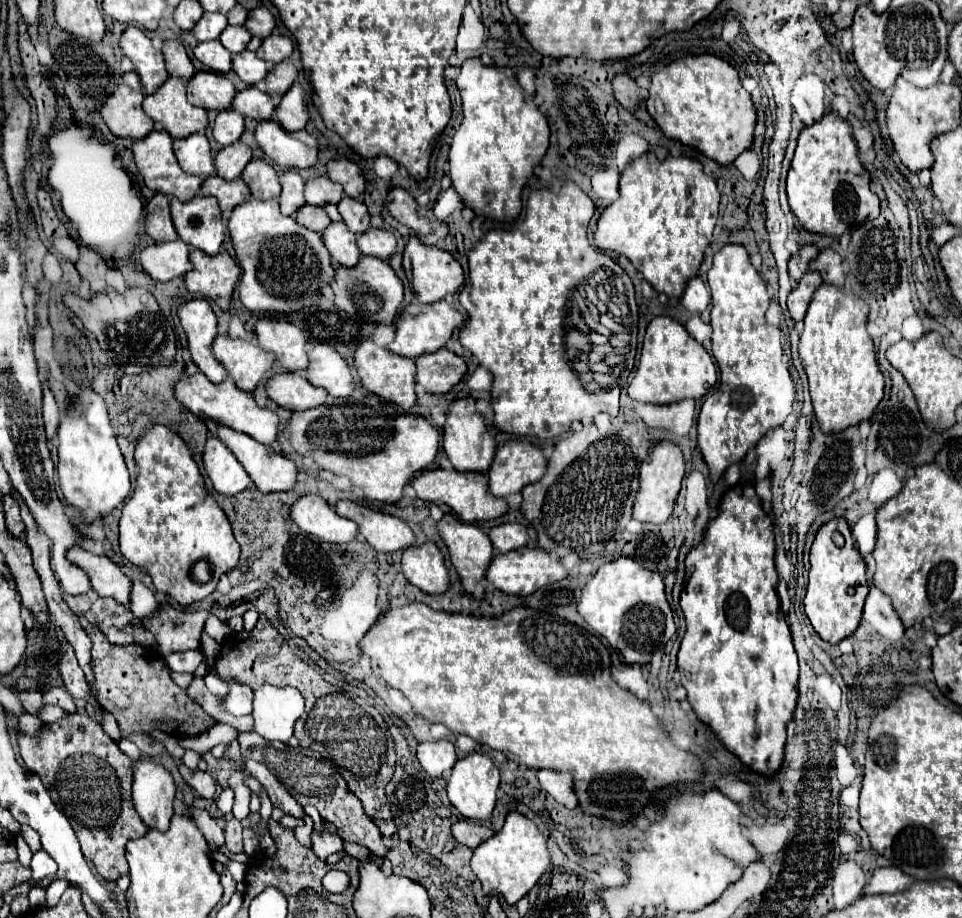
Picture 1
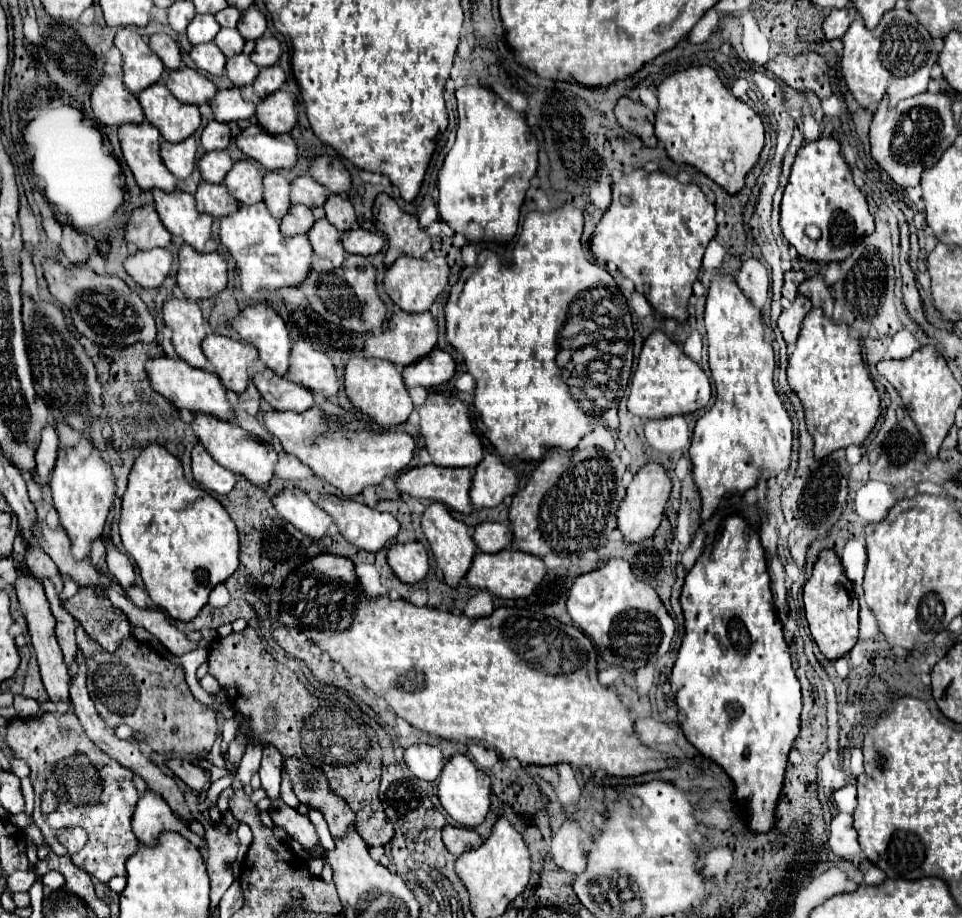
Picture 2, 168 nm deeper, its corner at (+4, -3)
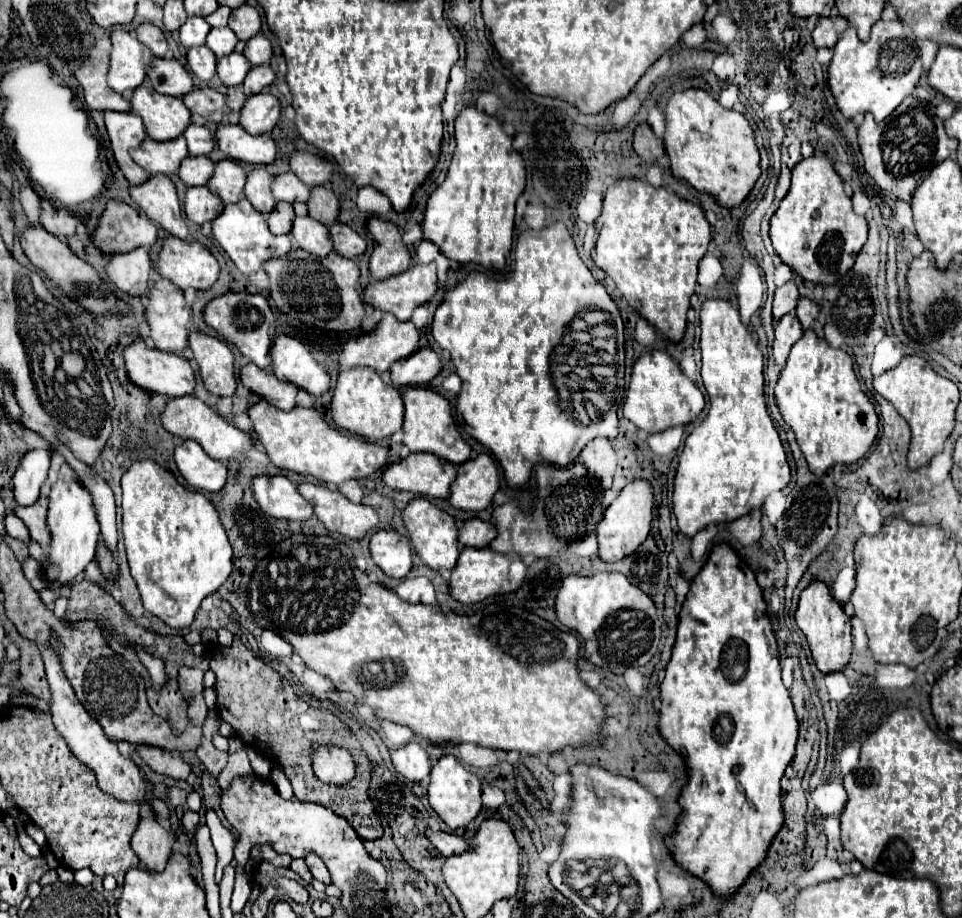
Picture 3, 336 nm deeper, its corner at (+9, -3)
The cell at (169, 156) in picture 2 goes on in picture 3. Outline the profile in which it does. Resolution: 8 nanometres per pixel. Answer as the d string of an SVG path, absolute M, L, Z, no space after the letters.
M183 137L171 141L153 141L145 139L137 149L131 151L131 157L147 171L147 173L177 173L177 167L187 157L187 143Z

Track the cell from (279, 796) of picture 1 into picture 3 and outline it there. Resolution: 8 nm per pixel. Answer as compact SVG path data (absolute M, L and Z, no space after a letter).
M307 855L307 857L305 857L305 863L307 863L307 867L311 869L311 873L313 873L313 877L315 877L315 879L323 881L325 885L329 885L329 883L331 883L331 875L329 875L329 871L327 871L325 863L323 863L317 855Z

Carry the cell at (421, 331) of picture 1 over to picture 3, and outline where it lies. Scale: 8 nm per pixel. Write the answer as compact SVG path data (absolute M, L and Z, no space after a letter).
M385 313L383 319L377 323L377 327L357 339L349 339L339 355L339 365L343 369L349 369L349 367L371 367L375 369L377 373L383 373L391 367L391 363L403 359L403 357L409 357L411 353L415 353L419 349L419 331L415 329L415 325L411 321L403 323L403 321L397 321L393 315Z

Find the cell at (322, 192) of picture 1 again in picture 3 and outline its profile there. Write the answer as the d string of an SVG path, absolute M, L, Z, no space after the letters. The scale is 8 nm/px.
M287 171L283 175L277 175L273 179L273 185L271 185L273 197L277 201L287 201L287 203L307 201L309 199L309 191L311 191L311 187L307 187L305 183L301 183L297 179L297 175L293 175L291 171Z

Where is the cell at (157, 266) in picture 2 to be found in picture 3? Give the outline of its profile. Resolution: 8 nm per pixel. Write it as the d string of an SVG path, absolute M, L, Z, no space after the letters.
M137 247L129 253L115 253L109 259L105 273L117 289L131 297L141 297L149 285L151 269L149 249Z

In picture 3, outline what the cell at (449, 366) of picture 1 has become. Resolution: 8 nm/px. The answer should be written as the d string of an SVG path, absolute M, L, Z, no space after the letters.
M423 347L417 353L409 355L407 359L395 361L389 371L395 387L425 385L441 371L441 361L433 349Z

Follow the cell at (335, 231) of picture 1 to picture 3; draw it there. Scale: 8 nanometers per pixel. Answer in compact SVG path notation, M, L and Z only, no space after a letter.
M295 217L291 235L295 237L297 245L313 255L325 257L329 251L333 251L333 243L329 239L329 231L323 223L317 223L309 217Z

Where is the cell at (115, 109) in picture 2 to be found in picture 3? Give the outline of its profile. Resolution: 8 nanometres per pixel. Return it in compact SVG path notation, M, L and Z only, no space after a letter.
M91 47L87 61L75 71L75 77L85 93L85 101L91 109L97 111L129 113L131 103L107 87L107 69L109 69L109 53Z

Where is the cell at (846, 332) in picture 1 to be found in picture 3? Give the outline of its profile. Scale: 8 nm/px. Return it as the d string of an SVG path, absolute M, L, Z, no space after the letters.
M807 331L803 339L793 345L775 385L775 403L785 423L793 429L809 469L819 477L837 463L849 465L859 461L879 433L879 417L855 377L851 357L843 349L829 347L827 341L819 339L813 331Z

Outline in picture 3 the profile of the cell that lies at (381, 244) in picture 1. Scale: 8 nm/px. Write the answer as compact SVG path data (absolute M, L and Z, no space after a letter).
M333 223L333 227L329 229L331 239L333 239L333 247L339 255L355 259L357 255L361 255L365 251L365 241L349 227L343 223Z

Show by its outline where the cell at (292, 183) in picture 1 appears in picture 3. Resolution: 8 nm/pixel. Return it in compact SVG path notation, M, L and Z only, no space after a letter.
M261 167L247 173L247 183L245 183L243 193L259 213L269 213L277 203L271 195L271 181L273 177Z

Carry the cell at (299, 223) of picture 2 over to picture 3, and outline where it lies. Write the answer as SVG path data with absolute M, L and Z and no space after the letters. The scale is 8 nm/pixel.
M285 201L277 203L273 207L273 211L269 213L267 217L267 225L269 225L269 231L275 233L275 235L283 235L283 233L289 233L291 231L291 223L295 219L295 213L293 213L293 207Z

